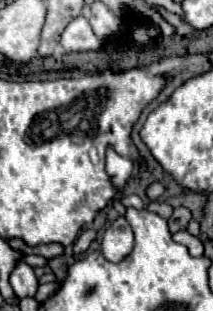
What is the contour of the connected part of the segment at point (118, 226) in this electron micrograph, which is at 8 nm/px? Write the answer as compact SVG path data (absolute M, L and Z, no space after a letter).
M120 216L116 218L104 232L104 240L102 240L102 254L106 260L110 262L120 262L124 260L130 250L134 246L134 238L132 238L132 228L130 224Z

